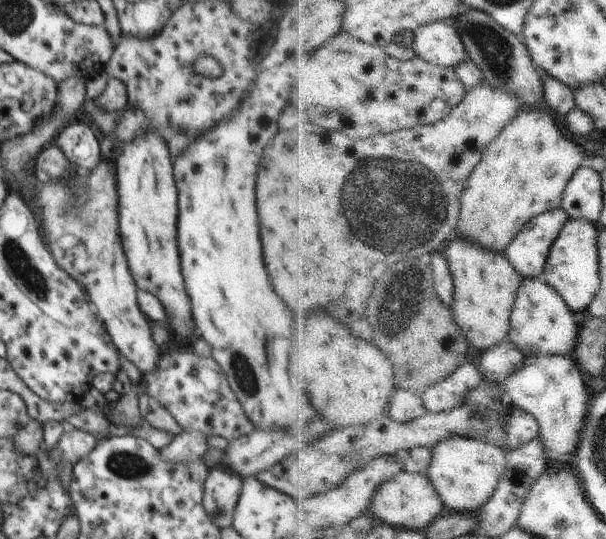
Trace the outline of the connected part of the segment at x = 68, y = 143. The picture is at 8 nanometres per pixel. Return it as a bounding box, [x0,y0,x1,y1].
[55,122,102,172]

